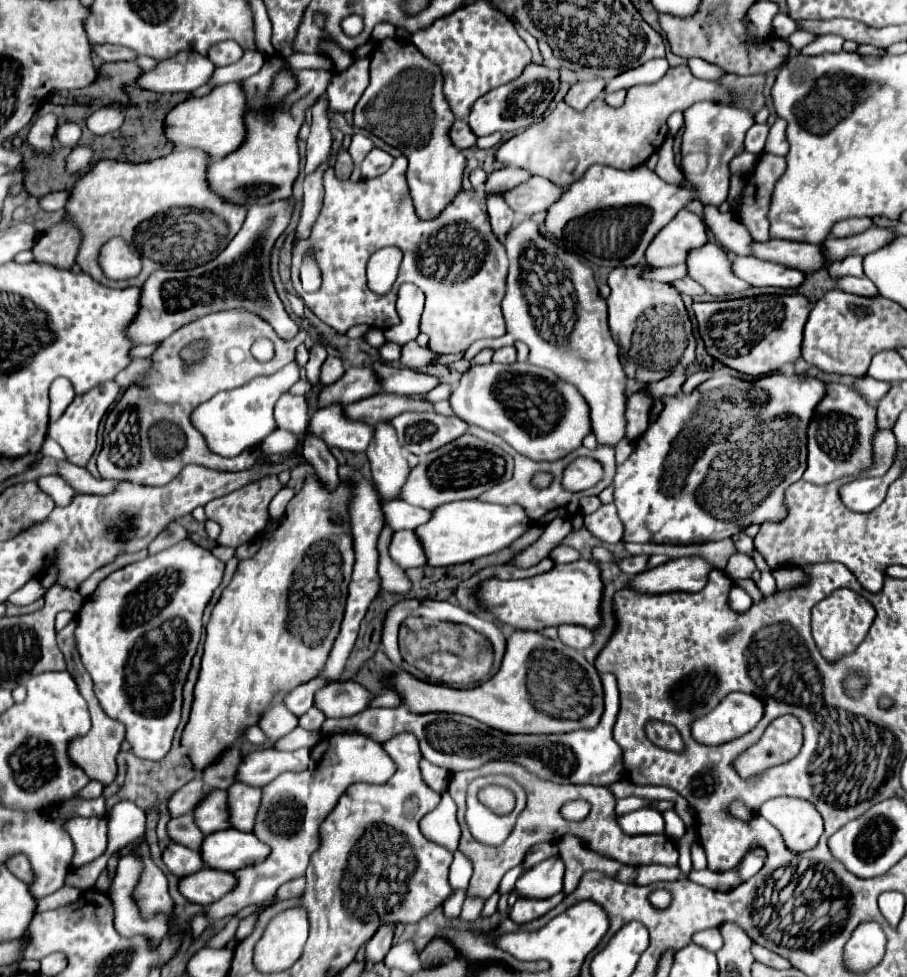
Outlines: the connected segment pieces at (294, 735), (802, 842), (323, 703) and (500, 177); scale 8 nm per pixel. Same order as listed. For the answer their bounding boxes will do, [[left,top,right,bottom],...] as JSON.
[[273,728,321,750],[759,798,823,852],[313,682,369,718],[485,168,531,194]]

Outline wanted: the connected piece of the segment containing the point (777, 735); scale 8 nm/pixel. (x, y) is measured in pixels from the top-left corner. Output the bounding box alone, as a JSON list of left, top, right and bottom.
[735,716,803,780]

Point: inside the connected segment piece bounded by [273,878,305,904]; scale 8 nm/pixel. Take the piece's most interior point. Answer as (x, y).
(294, 889)

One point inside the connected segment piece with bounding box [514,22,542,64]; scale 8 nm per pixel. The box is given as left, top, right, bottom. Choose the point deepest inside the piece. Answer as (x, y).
(528, 38)

